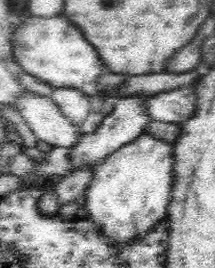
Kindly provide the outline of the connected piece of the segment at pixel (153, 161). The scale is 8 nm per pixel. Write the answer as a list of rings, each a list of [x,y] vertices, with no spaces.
[[[144,133],[94,167],[94,179],[82,195],[86,201],[84,209],[88,219],[98,223],[102,235],[112,243],[126,245],[128,241],[140,239],[158,221],[168,217],[174,183],[174,151],[176,147],[172,143]]]

